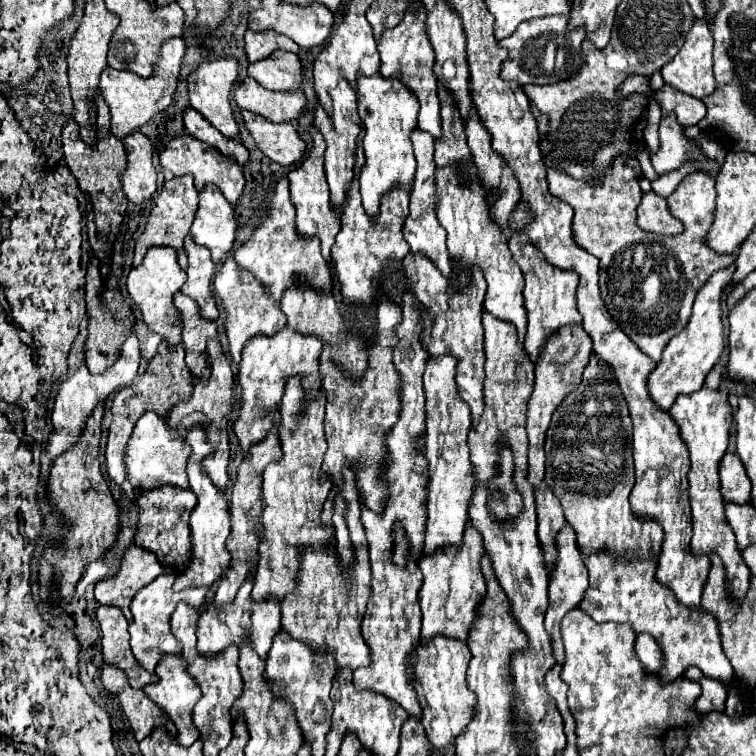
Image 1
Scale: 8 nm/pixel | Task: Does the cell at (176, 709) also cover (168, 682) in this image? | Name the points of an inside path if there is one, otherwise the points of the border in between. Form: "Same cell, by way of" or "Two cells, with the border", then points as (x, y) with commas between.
Same cell, by way of (175, 696)

